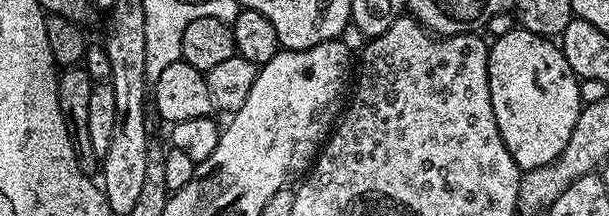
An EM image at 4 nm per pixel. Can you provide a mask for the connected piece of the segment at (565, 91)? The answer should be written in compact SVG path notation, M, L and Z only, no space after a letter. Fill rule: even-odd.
M514 26L507 34L492 41L489 50L491 106L495 110L495 122L499 126L503 146L507 146L518 168L530 172L539 166L547 166L547 162L557 157L563 146L567 146L567 138L571 138L571 130L575 130L575 122L583 107L580 86L579 77L573 73L571 66L567 66L567 58L550 37Z

